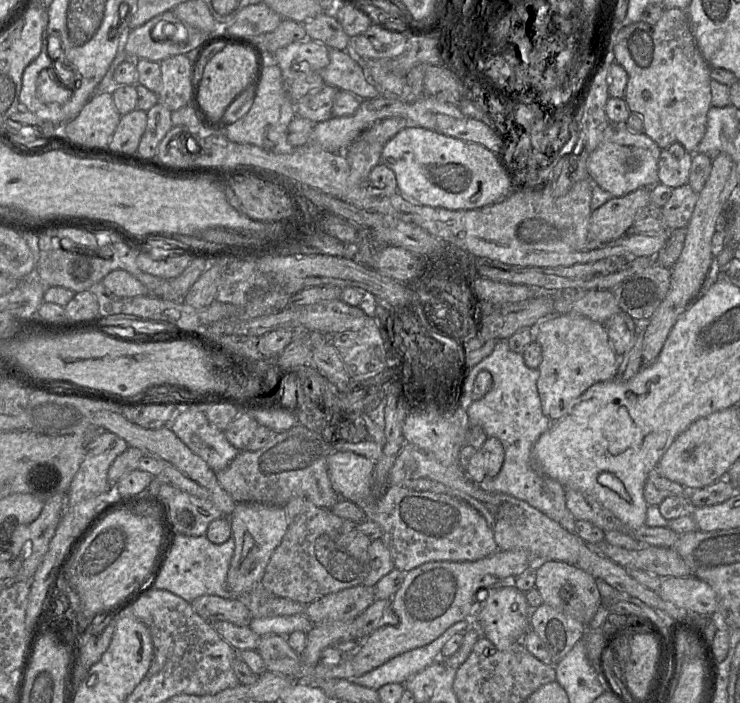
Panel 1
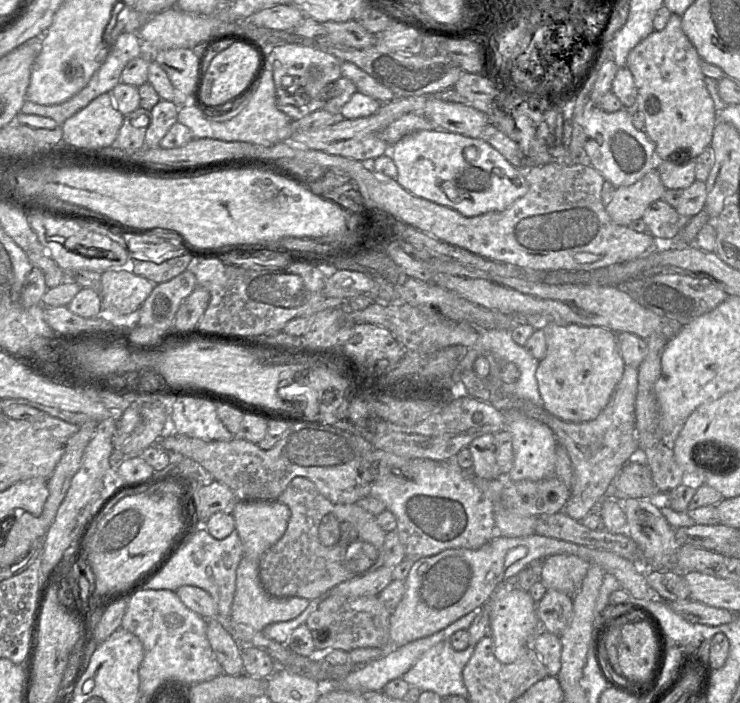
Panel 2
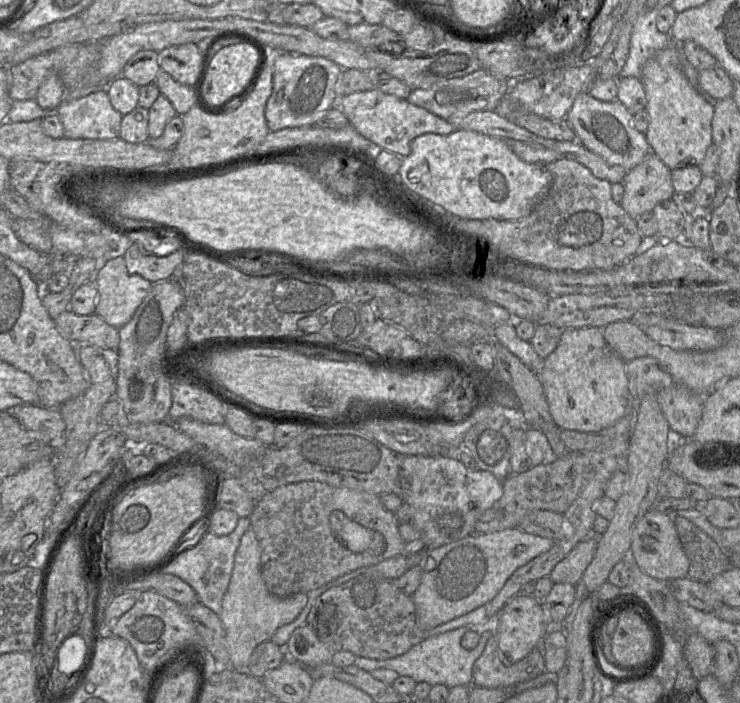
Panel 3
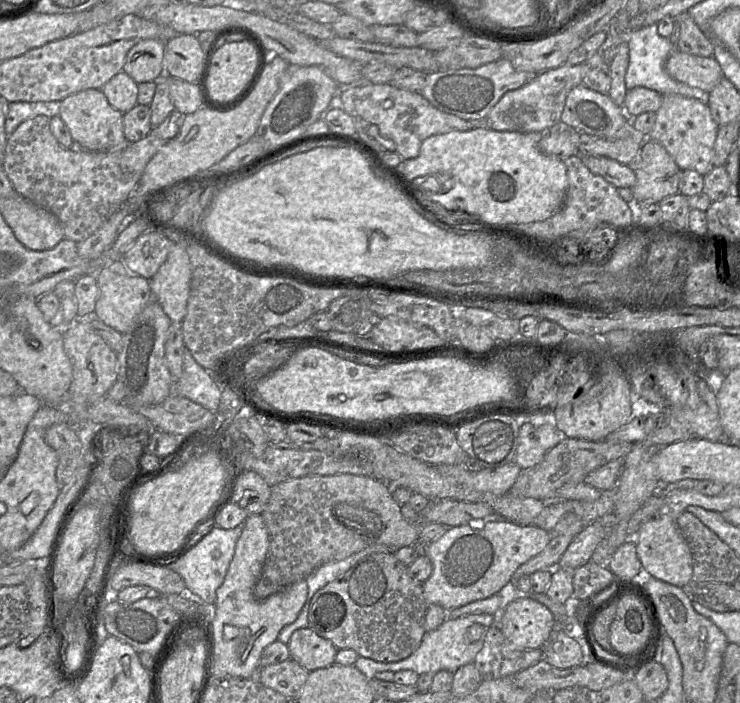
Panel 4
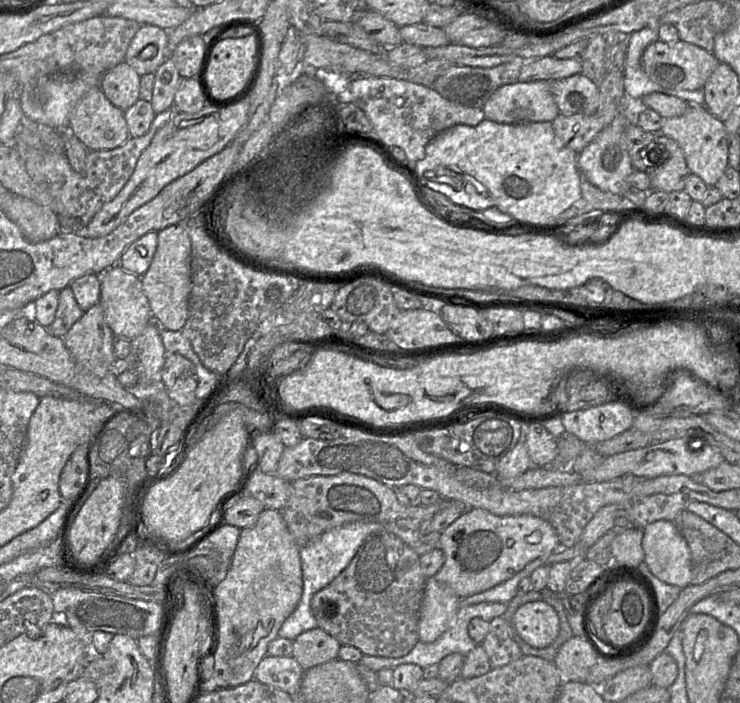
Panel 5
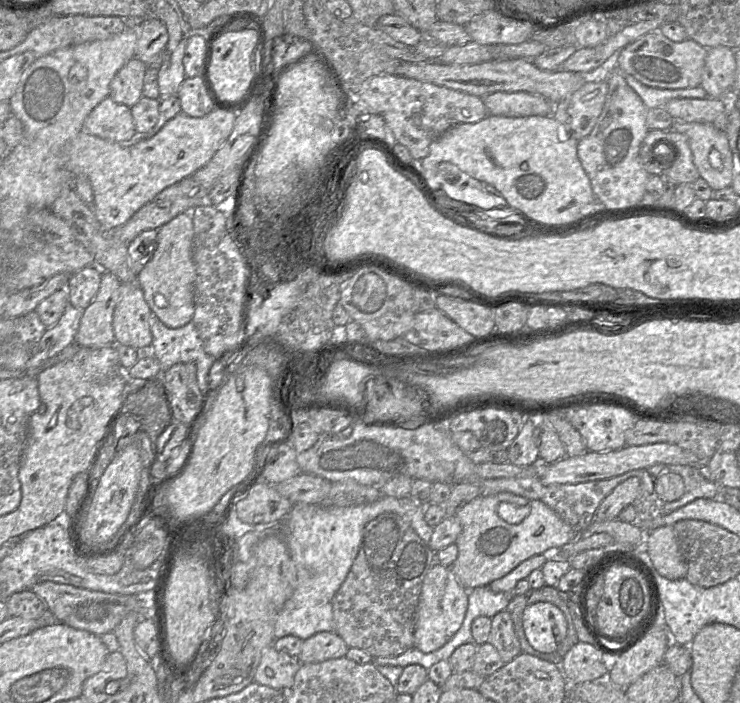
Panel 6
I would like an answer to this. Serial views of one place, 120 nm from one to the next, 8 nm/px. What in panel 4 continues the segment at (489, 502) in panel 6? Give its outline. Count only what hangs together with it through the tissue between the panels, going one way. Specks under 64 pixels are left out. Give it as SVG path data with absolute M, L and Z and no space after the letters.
M493 517L490 519L485 520L483 523L478 523L475 525L461 525L449 528L442 536L434 540L430 543L426 556L430 559L433 572L431 576L428 578L426 582L423 583L423 595L427 605L436 604L443 607L447 612L453 610L455 608L464 606L471 602L482 600L488 598L492 595L499 594L499 593L506 593L509 590L509 585L513 578L514 573L516 570L521 566L523 563L527 562L540 552L542 552L550 542L550 533L540 527L535 525L519 525L513 522L510 522L506 519L501 519L497 517Z

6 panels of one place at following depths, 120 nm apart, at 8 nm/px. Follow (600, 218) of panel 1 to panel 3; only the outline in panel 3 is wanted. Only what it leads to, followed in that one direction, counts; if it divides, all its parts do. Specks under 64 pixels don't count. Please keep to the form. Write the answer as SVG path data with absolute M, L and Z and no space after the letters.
M652 152L627 172L622 183L624 195L619 204L633 219L652 211L658 202L672 199L674 194L671 170Z

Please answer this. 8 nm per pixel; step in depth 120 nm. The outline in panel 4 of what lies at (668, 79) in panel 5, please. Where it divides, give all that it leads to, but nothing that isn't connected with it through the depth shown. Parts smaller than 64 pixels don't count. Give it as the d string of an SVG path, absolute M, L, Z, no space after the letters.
M676 47L667 58L665 70L674 80L706 92L711 92L724 77L719 63L713 56L695 56Z

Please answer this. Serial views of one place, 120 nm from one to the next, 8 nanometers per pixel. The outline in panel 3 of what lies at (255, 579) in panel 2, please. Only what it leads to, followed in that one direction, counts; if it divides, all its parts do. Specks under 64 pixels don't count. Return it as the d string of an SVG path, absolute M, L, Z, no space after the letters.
M249 528L236 551L231 579L222 600L222 611L218 615L225 628L230 667L235 671L246 671L254 649L262 642L269 641L279 627L294 621L307 601L305 593L287 597L269 593L261 574L260 545L253 529Z

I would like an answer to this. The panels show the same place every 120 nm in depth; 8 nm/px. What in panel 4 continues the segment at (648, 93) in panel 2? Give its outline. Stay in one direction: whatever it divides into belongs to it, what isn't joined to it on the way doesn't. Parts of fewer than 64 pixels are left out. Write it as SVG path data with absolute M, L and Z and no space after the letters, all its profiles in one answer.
M664 94L662 105L656 111L656 121L647 138L661 143L683 170L695 170L700 175L708 174L713 168L713 148L719 125L714 121L708 104L679 94Z

